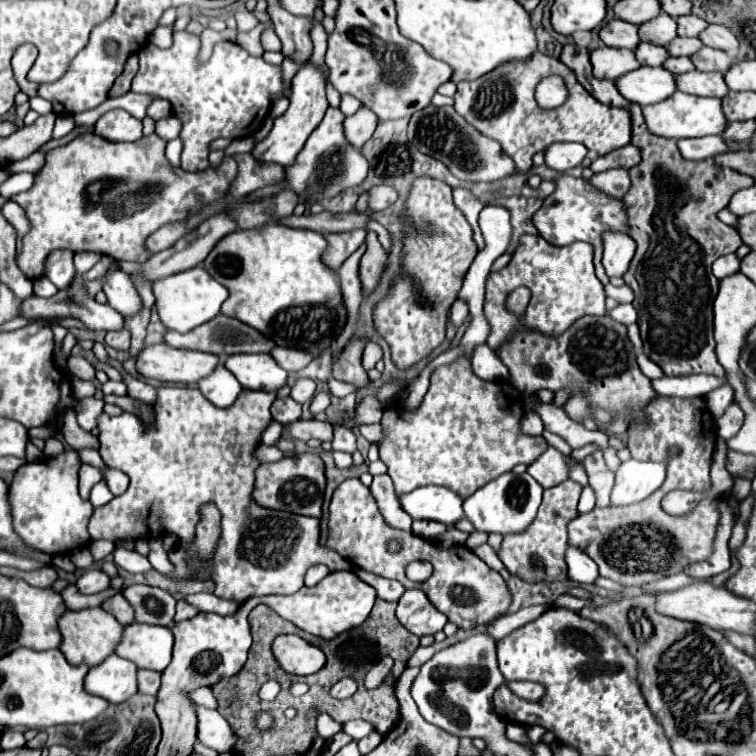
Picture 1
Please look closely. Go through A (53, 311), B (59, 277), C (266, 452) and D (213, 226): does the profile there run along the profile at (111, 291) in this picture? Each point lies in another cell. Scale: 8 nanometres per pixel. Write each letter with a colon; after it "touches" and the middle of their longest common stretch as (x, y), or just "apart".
A: touches (115, 310)
B: apart
C: apart
D: touches (124, 271)

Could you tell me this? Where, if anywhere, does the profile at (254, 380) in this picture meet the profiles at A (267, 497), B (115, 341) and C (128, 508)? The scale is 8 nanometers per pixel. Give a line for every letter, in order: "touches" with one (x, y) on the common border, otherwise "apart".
A: apart
B: apart
C: touches (260, 390)

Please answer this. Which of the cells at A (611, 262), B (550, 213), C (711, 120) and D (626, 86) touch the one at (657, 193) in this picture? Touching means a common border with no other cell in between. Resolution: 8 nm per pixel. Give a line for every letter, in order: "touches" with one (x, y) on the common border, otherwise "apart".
A: touches (633, 256)
B: touches (626, 209)
C: touches (653, 132)
D: touches (626, 98)

